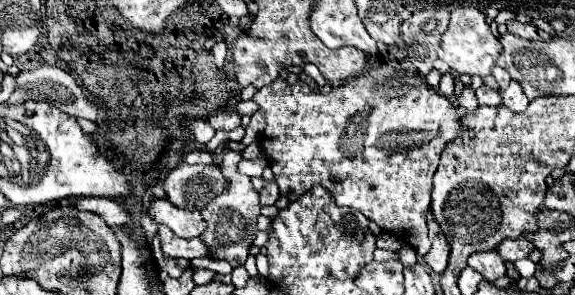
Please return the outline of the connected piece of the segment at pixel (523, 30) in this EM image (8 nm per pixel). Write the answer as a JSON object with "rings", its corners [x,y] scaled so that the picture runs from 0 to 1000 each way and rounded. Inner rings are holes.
{"rings":[[[883,71],[880,78],[883,105],[901,119],[901,125],[911,125],[911,132],[922,132],[922,139],[953,139],[957,119],[946,112],[943,98],[932,98],[929,85],[922,78],[904,78],[904,71]]]}

